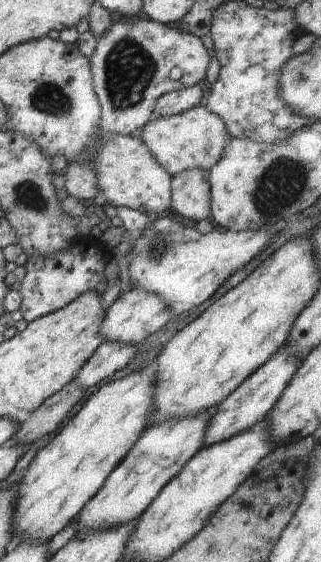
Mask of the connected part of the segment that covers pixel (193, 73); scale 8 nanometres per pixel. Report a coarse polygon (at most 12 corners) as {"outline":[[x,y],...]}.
{"outline":[[120,20],[91,59],[101,133],[205,82],[199,36]]}

